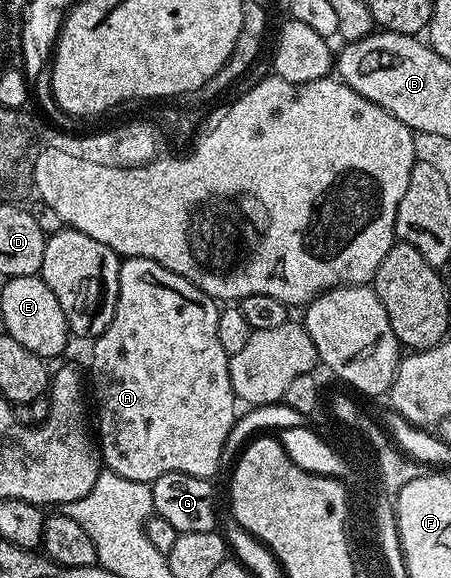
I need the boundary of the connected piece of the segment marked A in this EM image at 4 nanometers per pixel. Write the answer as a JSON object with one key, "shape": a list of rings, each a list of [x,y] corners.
{"shape":[[[128,257],[121,259],[121,268],[119,269],[119,297],[115,305],[115,317],[111,317],[111,325],[107,325],[107,329],[97,339],[92,340],[93,347],[93,383],[91,379],[91,395],[97,398],[97,427],[95,423],[95,435],[99,440],[99,459],[108,470],[119,473],[119,477],[127,477],[127,481],[139,481],[140,483],[148,483],[152,485],[156,479],[163,477],[163,473],[187,473],[191,477],[199,477],[200,479],[212,480],[213,474],[223,467],[221,454],[224,449],[224,442],[227,441],[227,435],[231,433],[231,429],[239,416],[239,400],[231,389],[231,373],[229,372],[228,353],[223,349],[223,345],[219,345],[219,307],[207,293],[203,293],[203,289],[199,289],[191,281],[187,281],[183,277],[179,277],[179,273],[171,273],[171,269],[163,269],[163,265],[159,265],[150,259],[130,259]]]}

